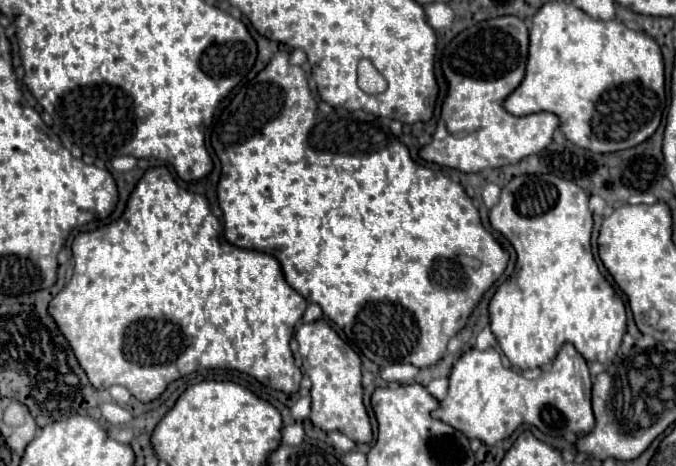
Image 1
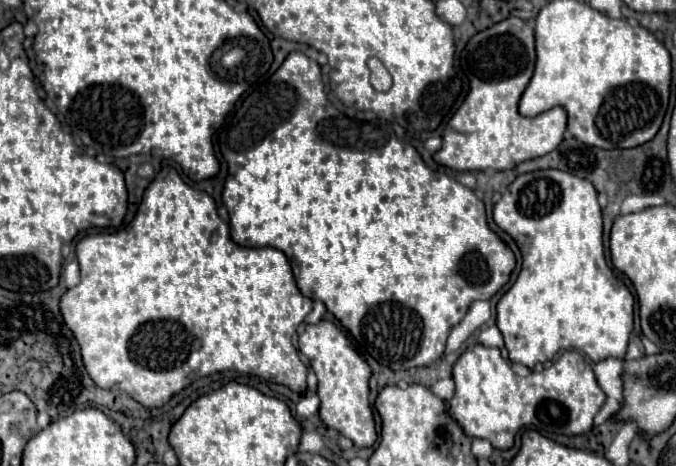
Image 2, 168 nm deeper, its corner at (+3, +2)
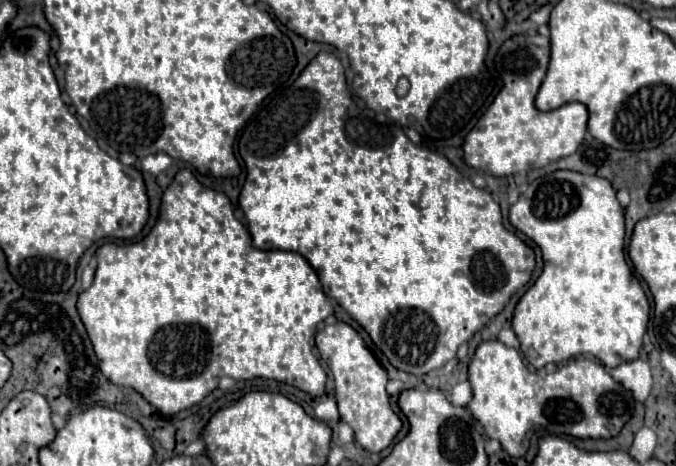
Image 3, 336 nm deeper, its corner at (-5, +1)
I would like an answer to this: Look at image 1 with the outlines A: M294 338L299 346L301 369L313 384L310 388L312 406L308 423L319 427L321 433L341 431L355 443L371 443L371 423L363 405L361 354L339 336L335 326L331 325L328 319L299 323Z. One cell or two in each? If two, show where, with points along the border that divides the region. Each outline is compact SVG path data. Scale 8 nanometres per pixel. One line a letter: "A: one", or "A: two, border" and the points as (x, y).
A: one

